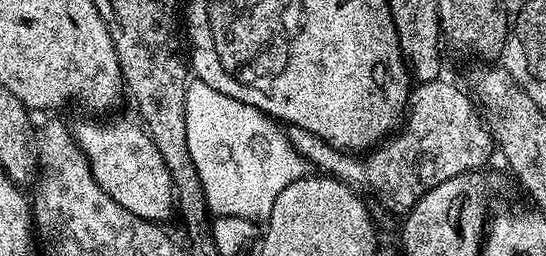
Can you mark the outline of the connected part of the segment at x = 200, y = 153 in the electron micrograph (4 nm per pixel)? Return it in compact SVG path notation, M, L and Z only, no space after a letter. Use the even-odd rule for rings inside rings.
M193 79L186 90L186 146L213 217L233 216L251 222L267 222L274 202L278 202L278 194L282 194L290 182L298 182L310 172L308 161L294 150L287 131L271 116L246 102L238 102L238 98L218 94L214 86L206 86L206 82L197 79Z

